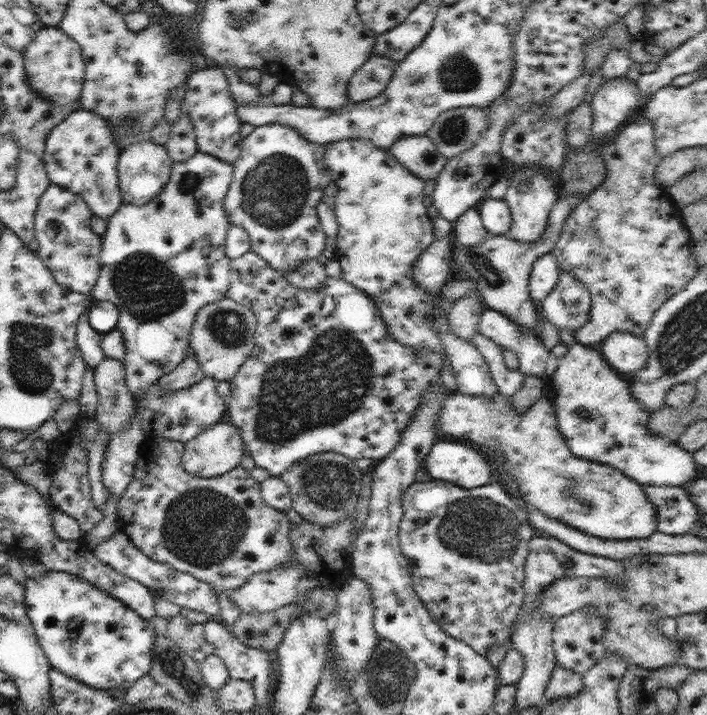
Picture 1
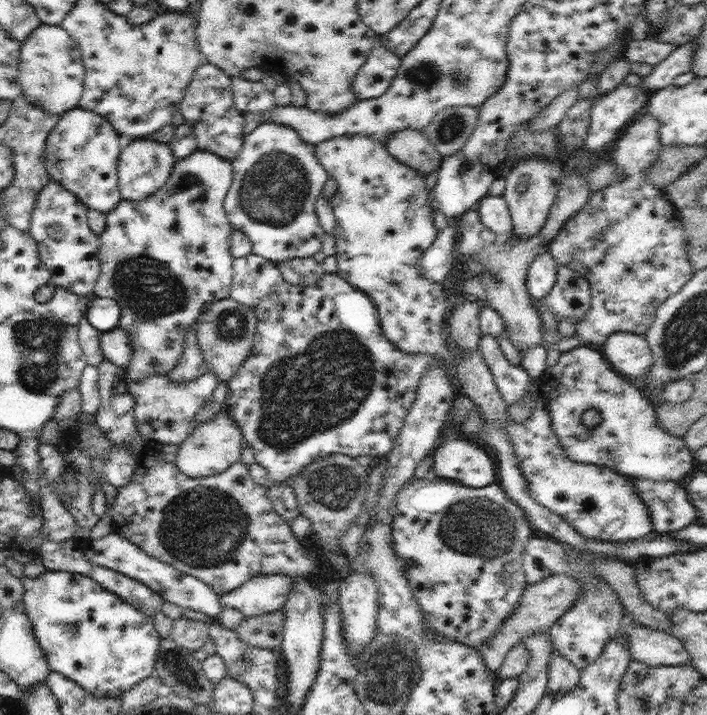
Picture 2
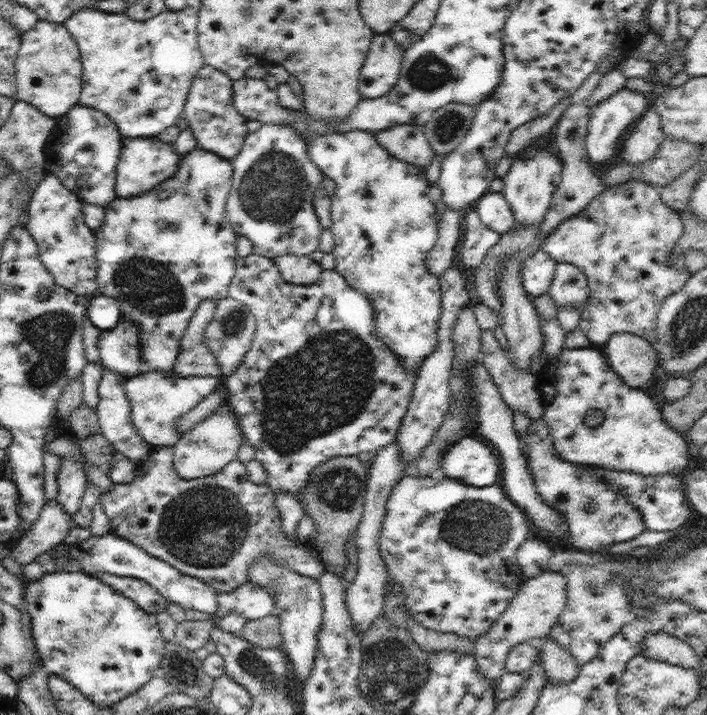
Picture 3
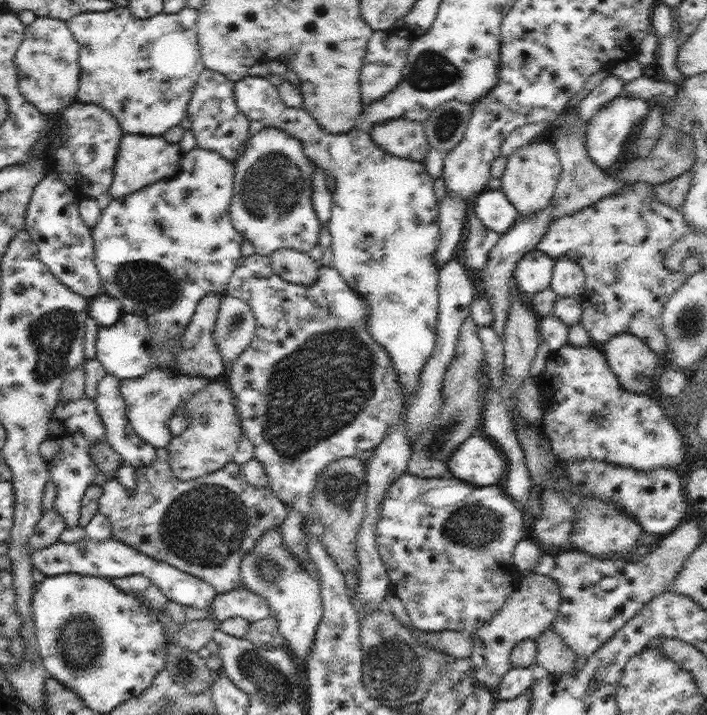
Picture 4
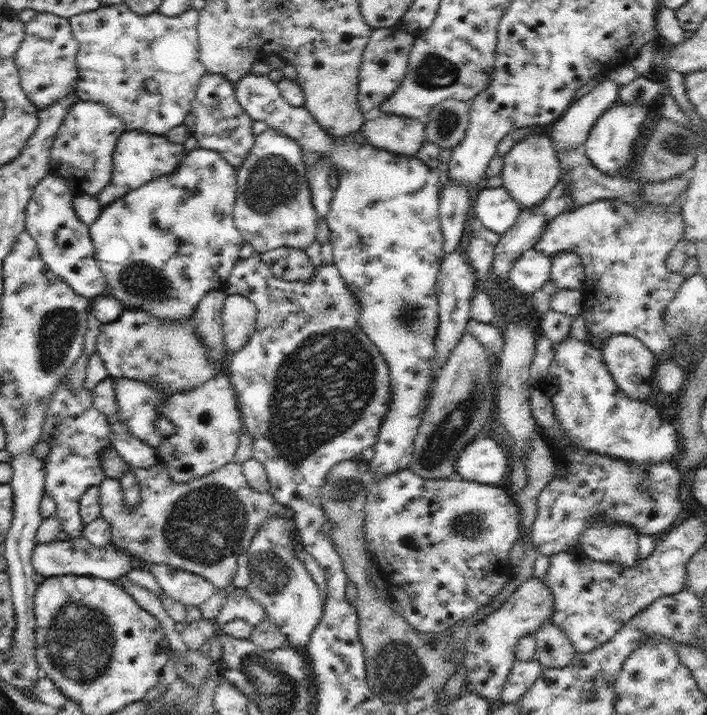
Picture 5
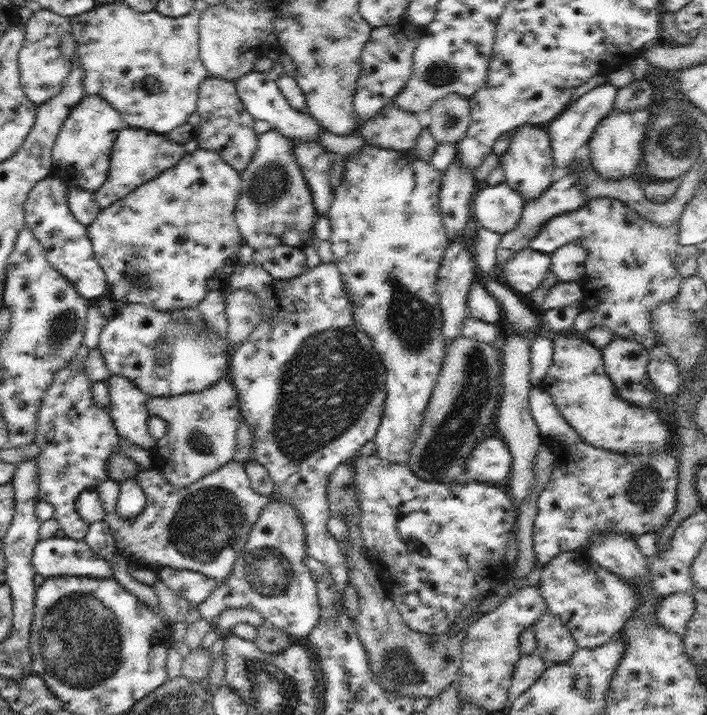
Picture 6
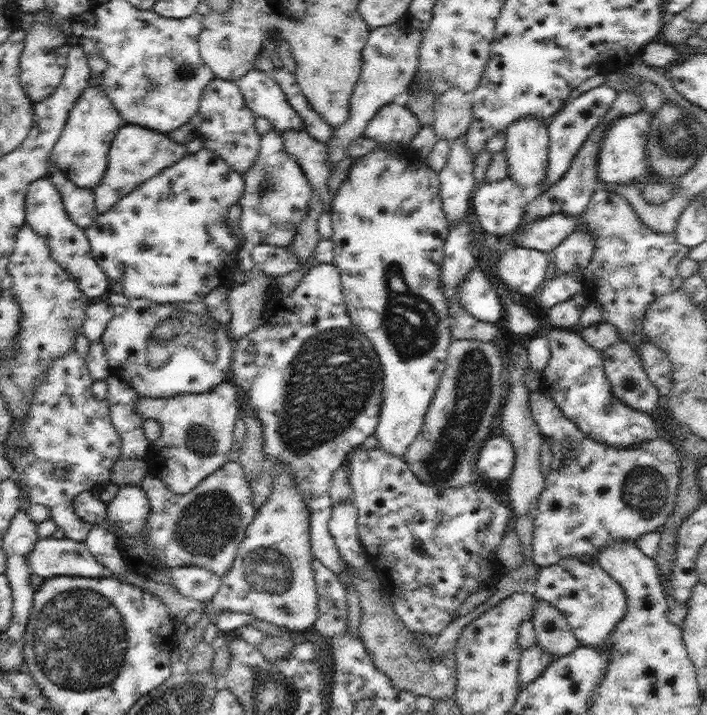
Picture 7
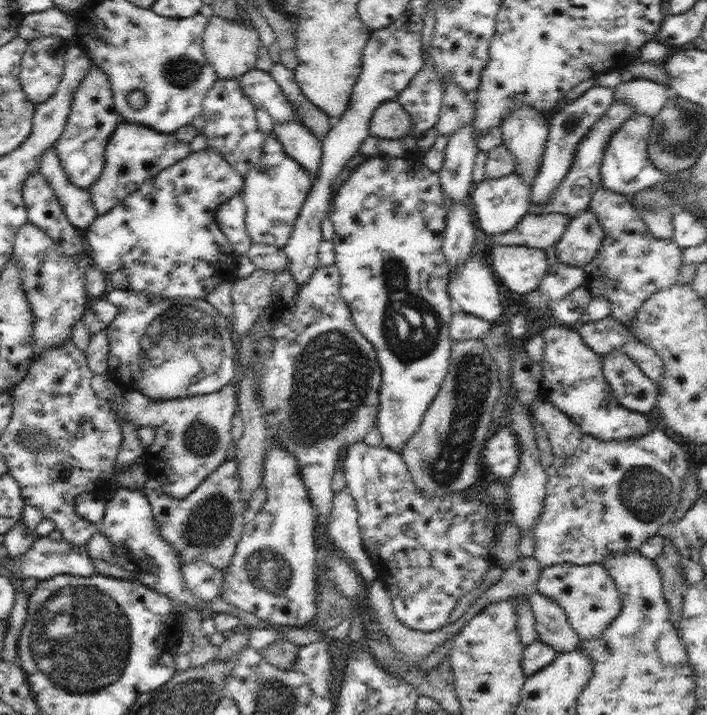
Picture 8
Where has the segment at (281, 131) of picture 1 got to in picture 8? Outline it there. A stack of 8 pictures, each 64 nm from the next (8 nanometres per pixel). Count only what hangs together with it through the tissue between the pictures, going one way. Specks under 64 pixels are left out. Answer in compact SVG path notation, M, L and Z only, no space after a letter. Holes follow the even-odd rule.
M267 134L262 146L262 156L246 174L243 196L246 207L245 224L252 243L264 243L284 249L300 209L312 189L313 180L302 163L296 162L283 148L274 134Z

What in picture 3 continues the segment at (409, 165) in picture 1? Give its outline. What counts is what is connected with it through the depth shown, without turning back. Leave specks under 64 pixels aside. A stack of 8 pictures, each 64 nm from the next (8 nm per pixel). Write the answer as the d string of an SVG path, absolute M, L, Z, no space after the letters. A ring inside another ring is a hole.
M400 123L374 134L380 146L410 164L428 168L437 153L432 150L423 127L414 123Z

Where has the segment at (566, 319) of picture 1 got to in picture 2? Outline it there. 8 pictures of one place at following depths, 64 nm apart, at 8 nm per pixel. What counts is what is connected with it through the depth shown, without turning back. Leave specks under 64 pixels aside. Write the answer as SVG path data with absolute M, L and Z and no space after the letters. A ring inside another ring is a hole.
M558 265L556 284L545 296L547 306L560 319L580 322L584 313L591 309L591 288L578 271Z

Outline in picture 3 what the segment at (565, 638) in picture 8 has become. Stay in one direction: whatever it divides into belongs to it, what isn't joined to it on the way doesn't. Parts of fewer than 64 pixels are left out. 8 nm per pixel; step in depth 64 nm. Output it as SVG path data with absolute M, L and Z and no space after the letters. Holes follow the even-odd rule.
M546 636L538 649L547 678L552 683L570 683L578 676L579 664L574 655L564 646L558 645L556 639Z

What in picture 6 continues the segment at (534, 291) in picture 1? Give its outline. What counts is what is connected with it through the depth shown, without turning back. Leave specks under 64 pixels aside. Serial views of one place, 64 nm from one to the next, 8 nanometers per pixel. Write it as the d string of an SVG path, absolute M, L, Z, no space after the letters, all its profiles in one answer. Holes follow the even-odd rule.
M529 246L514 253L502 267L501 283L518 294L530 294L536 290L551 269L551 255Z

